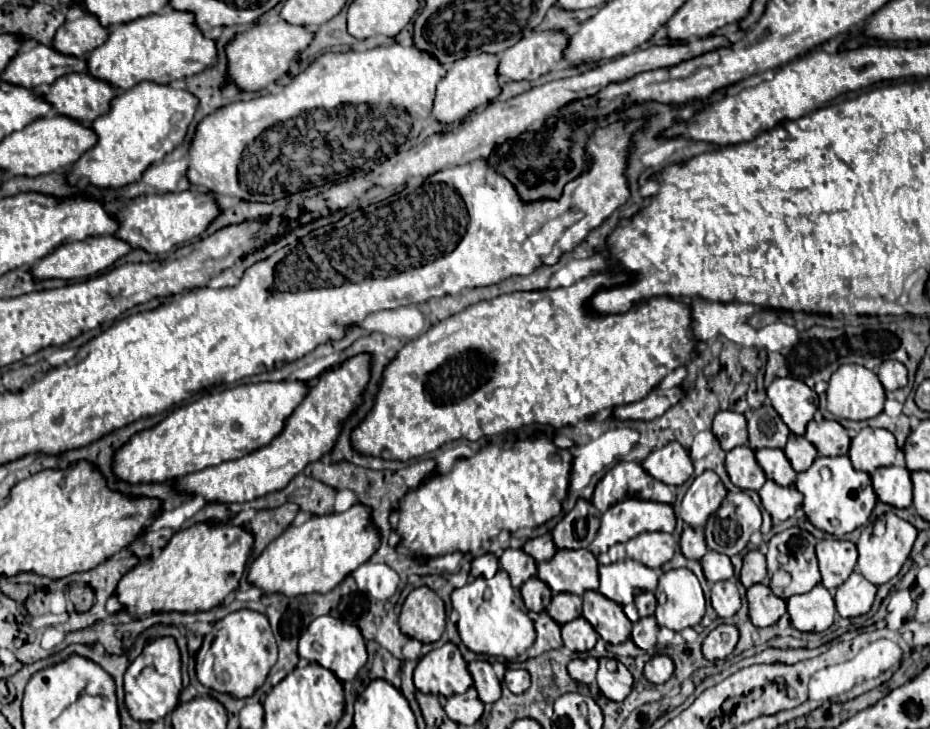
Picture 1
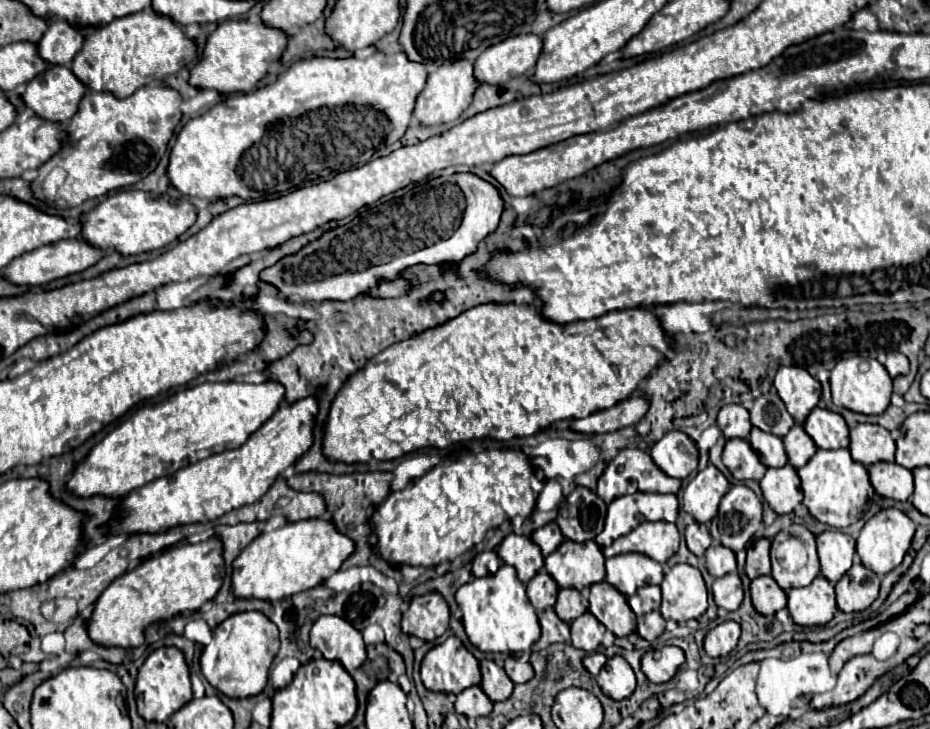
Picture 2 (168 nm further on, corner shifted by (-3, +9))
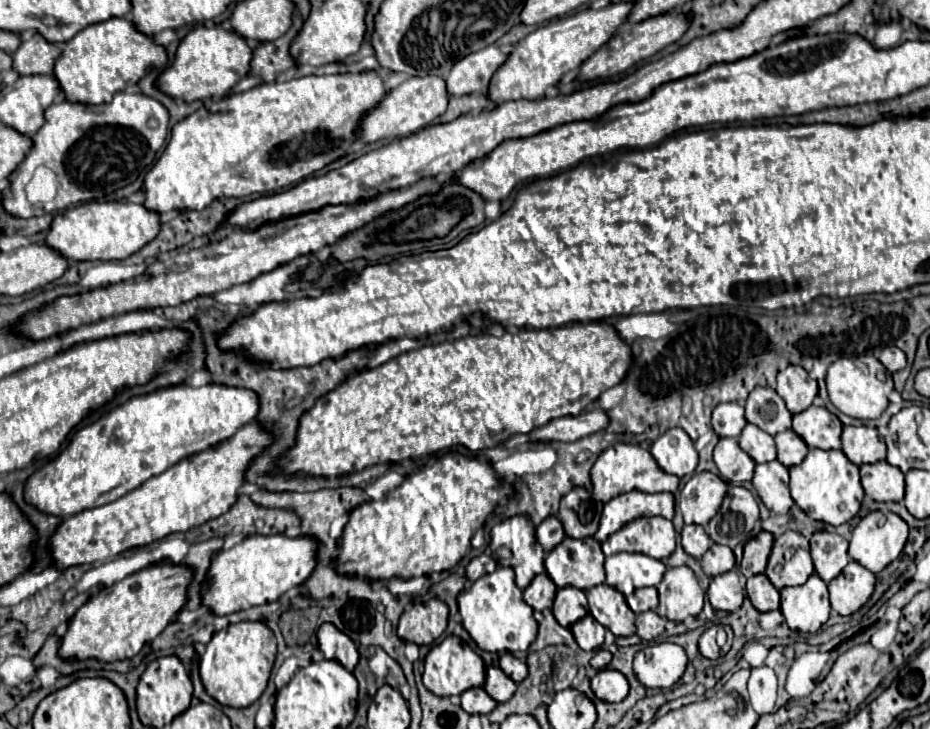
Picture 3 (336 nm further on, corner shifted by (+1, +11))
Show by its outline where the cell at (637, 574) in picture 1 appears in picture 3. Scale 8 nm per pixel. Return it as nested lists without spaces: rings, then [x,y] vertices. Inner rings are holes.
[[[614,553],[606,557],[606,583],[624,595],[640,587],[656,587],[666,565],[642,553]]]

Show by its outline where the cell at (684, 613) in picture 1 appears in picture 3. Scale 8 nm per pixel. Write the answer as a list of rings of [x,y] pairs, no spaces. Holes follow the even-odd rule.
[[[690,567],[668,569],[658,585],[658,593],[660,605],[656,613],[672,621],[684,621],[690,615],[696,617],[704,606],[705,592]]]

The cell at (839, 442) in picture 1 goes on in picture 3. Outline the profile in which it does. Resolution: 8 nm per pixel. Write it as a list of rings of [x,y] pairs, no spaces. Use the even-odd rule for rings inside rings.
[[[810,405],[806,411],[796,413],[792,419],[792,431],[816,449],[840,449],[842,445],[842,423],[826,407]]]

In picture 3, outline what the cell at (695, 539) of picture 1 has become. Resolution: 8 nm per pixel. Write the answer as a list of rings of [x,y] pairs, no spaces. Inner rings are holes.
[[[684,525],[680,533],[680,541],[684,551],[696,559],[700,559],[710,547],[710,537],[706,535],[702,525]]]

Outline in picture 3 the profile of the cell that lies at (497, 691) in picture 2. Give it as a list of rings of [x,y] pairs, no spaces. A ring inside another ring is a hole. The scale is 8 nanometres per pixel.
[[[488,667],[486,669],[486,681],[482,687],[498,703],[508,701],[516,691],[516,683],[508,675],[504,675],[504,671],[500,667]]]

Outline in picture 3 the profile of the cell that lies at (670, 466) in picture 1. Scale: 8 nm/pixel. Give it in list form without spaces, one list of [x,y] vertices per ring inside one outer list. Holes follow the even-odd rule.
[[[668,429],[652,443],[650,453],[662,471],[676,477],[692,475],[698,465],[698,453],[684,429]]]

